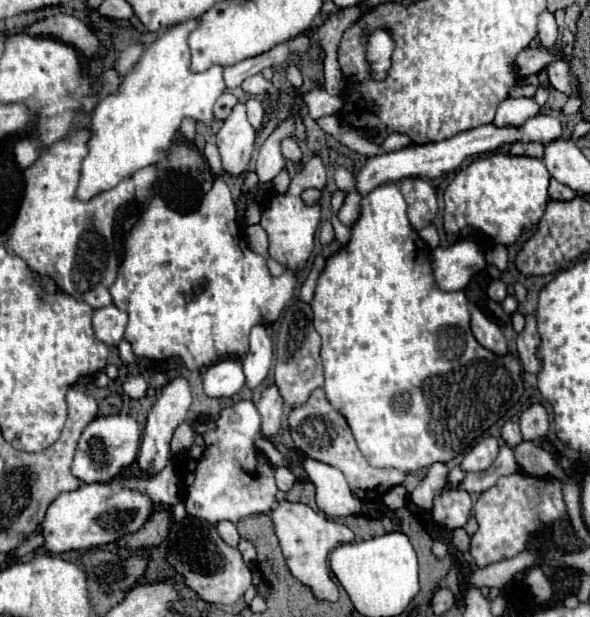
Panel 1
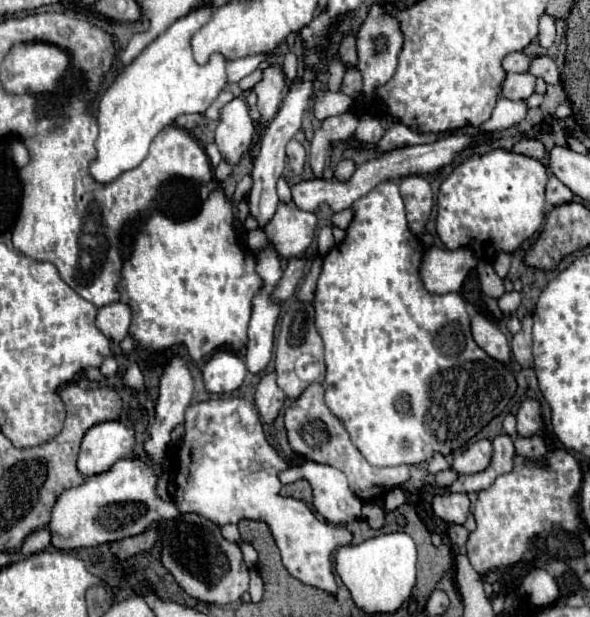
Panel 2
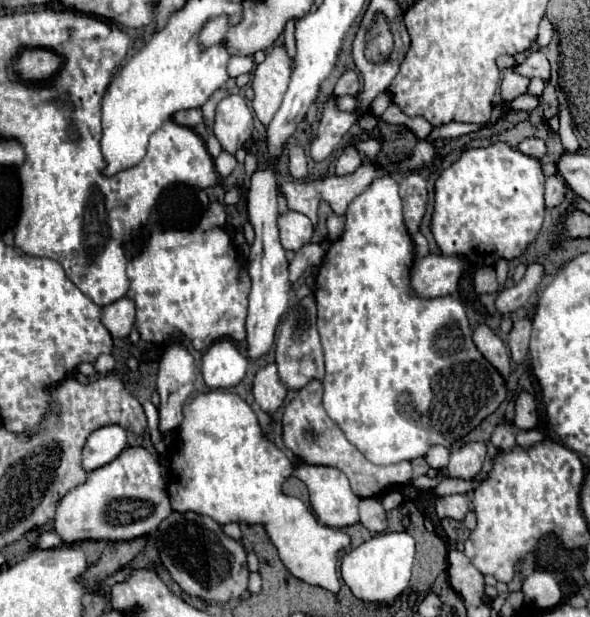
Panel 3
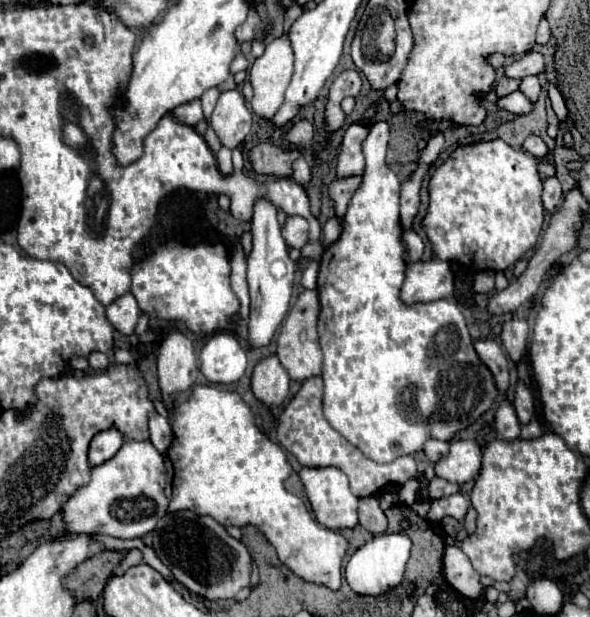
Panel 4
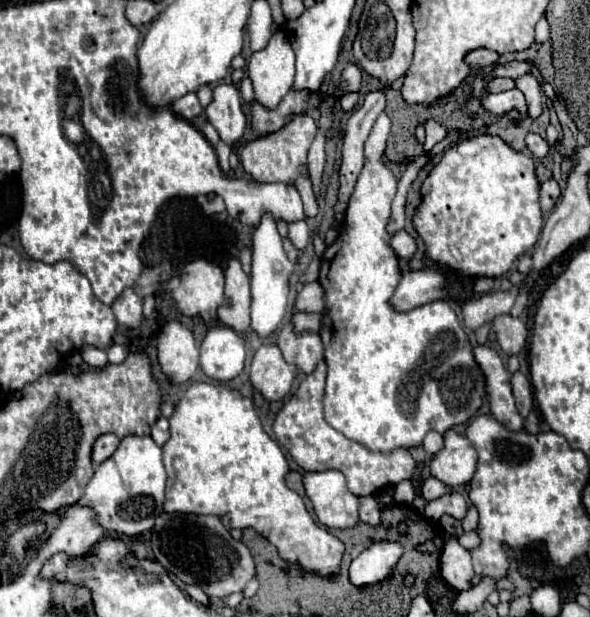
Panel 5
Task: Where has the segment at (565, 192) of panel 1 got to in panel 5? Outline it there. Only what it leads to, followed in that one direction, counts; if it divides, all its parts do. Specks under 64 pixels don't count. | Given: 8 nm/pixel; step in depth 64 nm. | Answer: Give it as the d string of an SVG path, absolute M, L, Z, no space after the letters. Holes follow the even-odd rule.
M548 178L544 184L542 184L542 190L540 190L540 206L542 206L542 212L550 212L556 202L560 198L560 186L554 178Z

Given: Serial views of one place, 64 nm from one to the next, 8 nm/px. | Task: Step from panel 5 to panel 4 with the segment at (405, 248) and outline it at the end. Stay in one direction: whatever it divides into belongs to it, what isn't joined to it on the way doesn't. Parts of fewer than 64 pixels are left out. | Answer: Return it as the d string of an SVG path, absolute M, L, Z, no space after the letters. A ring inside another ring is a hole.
M404 230L402 240L406 244L406 260L408 262L418 262L422 258L422 252L424 252L422 238L416 232L412 232L412 230Z

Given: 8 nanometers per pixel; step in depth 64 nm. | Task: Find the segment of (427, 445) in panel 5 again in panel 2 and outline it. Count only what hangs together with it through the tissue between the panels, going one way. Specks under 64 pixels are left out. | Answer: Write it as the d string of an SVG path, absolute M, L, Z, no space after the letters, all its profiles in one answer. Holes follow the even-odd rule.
M434 454L434 456L428 460L428 472L430 472L430 474L438 474L438 472L442 472L442 470L446 470L446 468L450 468L450 464L448 464L448 458L444 458L442 454Z

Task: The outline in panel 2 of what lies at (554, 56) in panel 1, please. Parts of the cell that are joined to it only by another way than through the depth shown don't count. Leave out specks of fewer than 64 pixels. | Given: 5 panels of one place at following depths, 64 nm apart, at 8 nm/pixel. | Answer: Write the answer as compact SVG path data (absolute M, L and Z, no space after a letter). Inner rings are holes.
M514 52L514 54L508 54L504 58L502 66L504 66L506 72L518 72L520 74L520 72L526 72L530 68L534 58L536 56L530 56L530 54L524 54L524 52Z

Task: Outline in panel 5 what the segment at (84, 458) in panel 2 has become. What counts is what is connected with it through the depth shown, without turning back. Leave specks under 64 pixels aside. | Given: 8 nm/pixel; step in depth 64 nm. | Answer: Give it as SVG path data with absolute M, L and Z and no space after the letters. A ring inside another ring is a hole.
M102 434L102 436L98 436L98 440L92 446L92 462L100 464L100 462L108 460L114 454L114 450L118 448L118 444L120 444L120 440L118 440L116 434Z

